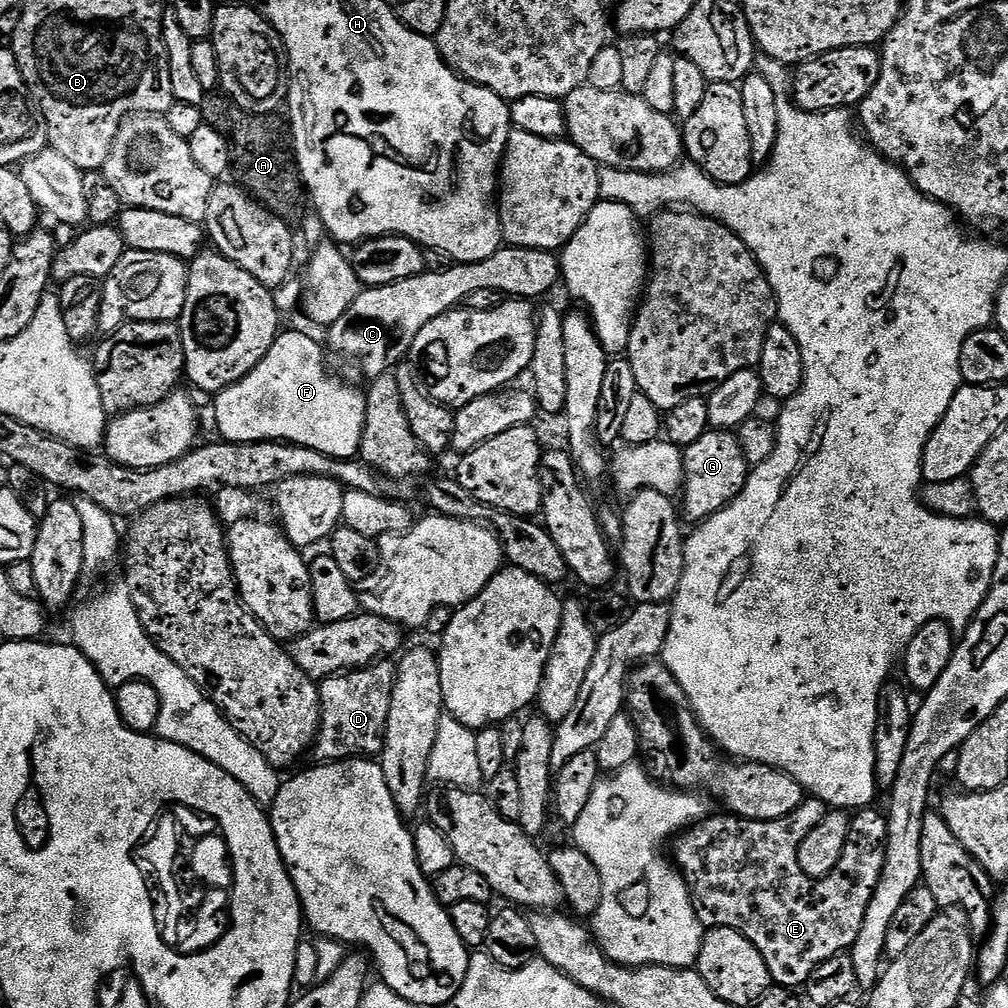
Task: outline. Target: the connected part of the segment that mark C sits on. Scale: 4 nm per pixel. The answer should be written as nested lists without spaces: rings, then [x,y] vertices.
[[[502,246],[490,254],[490,258],[478,262],[453,262],[441,272],[425,270],[414,278],[390,282],[390,286],[364,288],[350,310],[327,329],[326,344],[338,355],[357,360],[368,378],[383,376],[391,373],[409,355],[414,338],[422,334],[422,326],[463,305],[470,294],[478,290],[498,290],[505,297],[532,302],[535,296],[546,295],[561,280],[560,257],[556,252]]]

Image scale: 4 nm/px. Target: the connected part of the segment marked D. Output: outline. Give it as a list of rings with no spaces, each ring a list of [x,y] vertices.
[[[381,658],[365,668],[353,668],[339,676],[319,681],[320,733],[316,735],[314,753],[320,762],[376,758],[384,751],[384,735],[390,718],[390,702],[396,685],[397,665]]]

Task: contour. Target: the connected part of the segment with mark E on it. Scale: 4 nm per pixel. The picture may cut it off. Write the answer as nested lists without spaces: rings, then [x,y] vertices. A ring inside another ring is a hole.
[[[806,798],[802,802],[802,806],[798,806],[798,810],[794,810],[794,814],[790,814],[781,820],[742,820],[738,816],[731,814],[723,814],[724,816],[712,816],[691,825],[687,830],[679,833],[675,837],[676,856],[674,855],[674,863],[684,876],[684,880],[688,883],[688,889],[692,895],[694,902],[694,910],[698,914],[701,924],[705,929],[709,928],[730,928],[738,929],[741,934],[749,941],[759,953],[762,954],[763,960],[767,964],[768,973],[772,976],[775,984],[780,984],[784,988],[797,989],[803,987],[805,982],[809,980],[811,974],[820,967],[824,962],[833,959],[840,953],[849,951],[853,942],[858,938],[858,932],[862,928],[862,921],[866,916],[866,909],[870,904],[870,898],[873,897],[874,888],[878,884],[878,878],[881,877],[882,866],[885,864],[885,848],[886,838],[888,837],[887,817],[873,807],[859,809],[853,816],[850,826],[849,837],[846,840],[845,849],[842,857],[839,858],[838,864],[830,874],[823,877],[819,881],[812,881],[808,875],[802,870],[802,866],[798,862],[798,846],[802,842],[802,838],[806,838],[806,834],[810,834],[810,830],[814,830],[814,826],[818,826],[818,822],[822,822],[824,815],[830,811],[827,804],[815,798]]]

